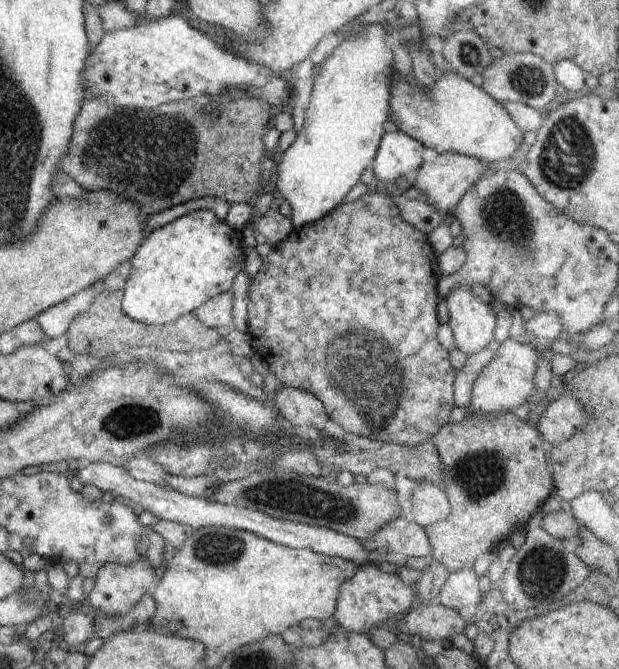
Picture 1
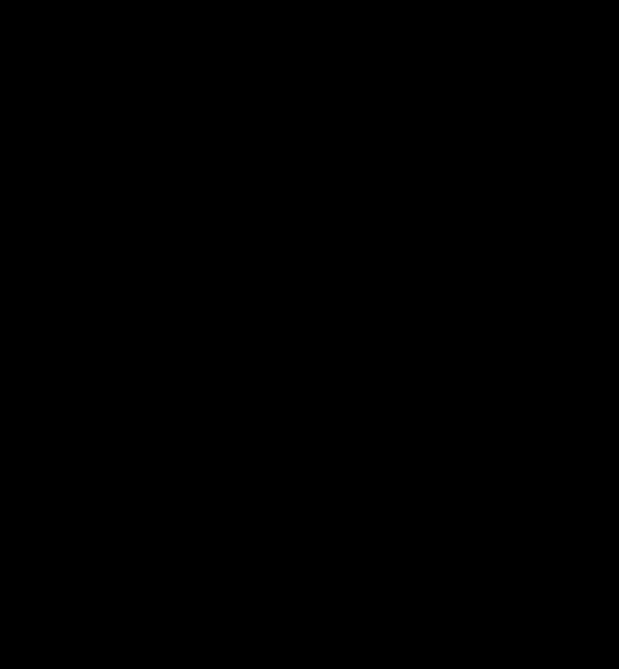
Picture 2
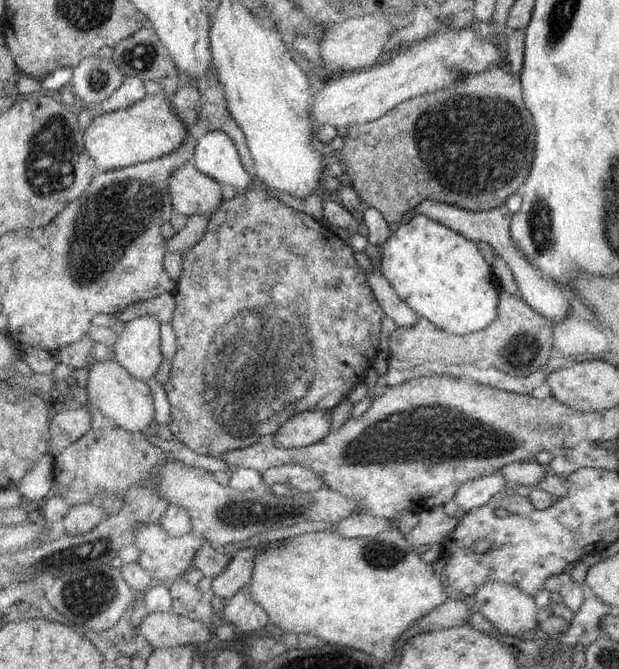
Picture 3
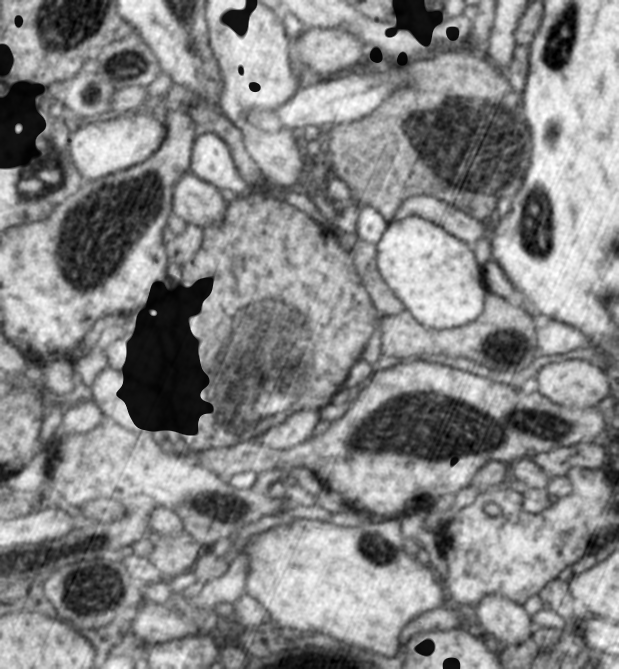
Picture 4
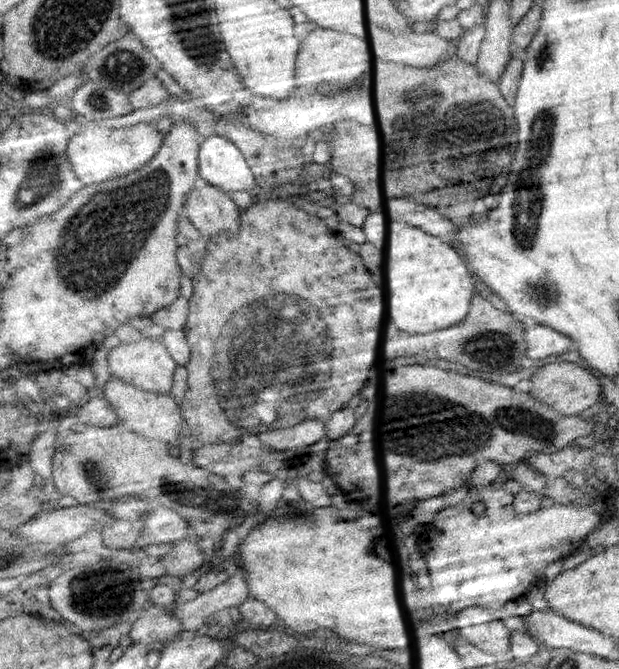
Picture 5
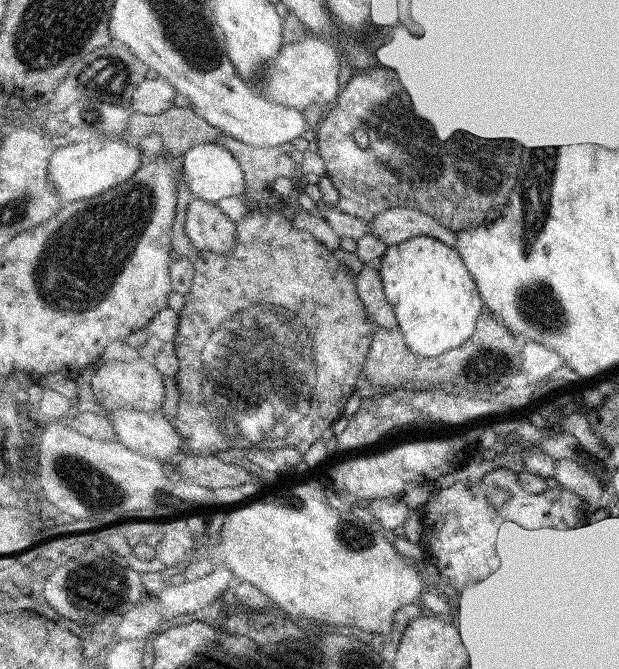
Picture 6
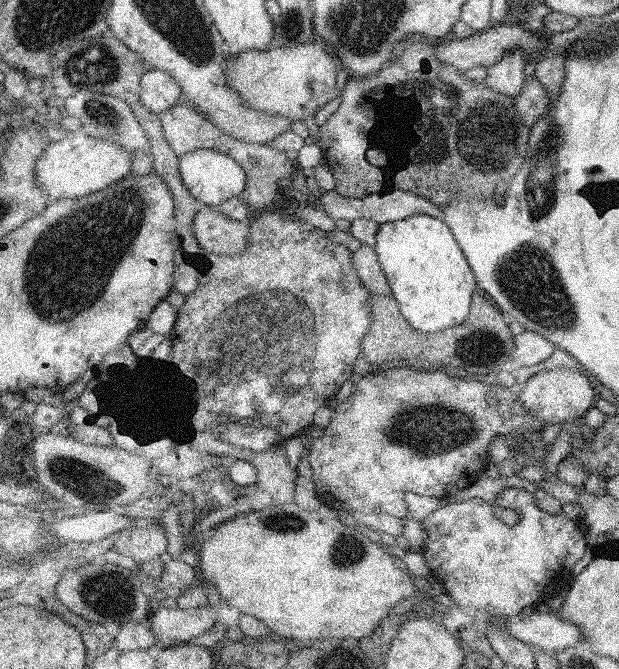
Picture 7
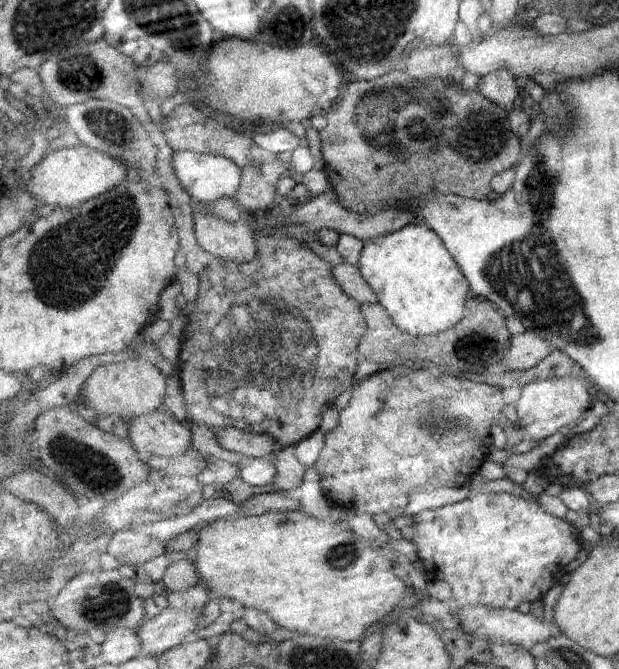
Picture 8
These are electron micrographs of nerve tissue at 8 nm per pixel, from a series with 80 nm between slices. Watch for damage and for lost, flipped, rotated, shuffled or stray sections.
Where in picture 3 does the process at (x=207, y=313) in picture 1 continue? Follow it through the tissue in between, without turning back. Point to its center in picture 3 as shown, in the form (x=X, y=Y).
(x=400, y=311)

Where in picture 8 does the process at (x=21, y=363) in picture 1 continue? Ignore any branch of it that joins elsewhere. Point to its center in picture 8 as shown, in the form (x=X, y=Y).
(x=545, y=407)

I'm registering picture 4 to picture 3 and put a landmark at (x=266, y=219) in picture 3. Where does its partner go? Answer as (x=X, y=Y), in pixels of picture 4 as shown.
(x=262, y=220)

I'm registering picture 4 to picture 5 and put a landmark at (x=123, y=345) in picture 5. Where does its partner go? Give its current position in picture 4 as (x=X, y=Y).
(x=114, y=346)

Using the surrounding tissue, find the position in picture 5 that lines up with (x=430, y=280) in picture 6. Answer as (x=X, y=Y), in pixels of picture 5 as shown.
(x=407, y=266)

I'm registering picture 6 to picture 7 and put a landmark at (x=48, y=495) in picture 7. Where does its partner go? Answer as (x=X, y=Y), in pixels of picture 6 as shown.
(x=50, y=498)

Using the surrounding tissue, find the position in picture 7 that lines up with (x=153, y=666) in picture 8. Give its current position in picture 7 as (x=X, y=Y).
(x=156, y=667)

